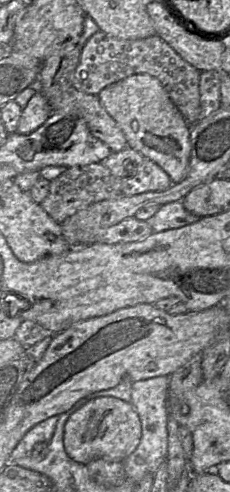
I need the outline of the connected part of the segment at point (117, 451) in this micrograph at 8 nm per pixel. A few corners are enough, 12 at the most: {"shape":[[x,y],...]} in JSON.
{"shape":[[88,401],[67,419],[63,445],[84,465],[123,461],[141,422],[131,402]]}

